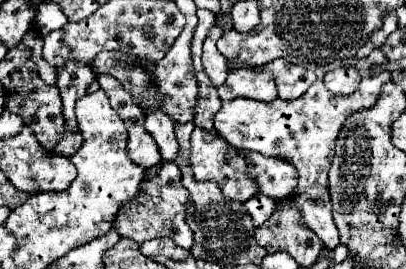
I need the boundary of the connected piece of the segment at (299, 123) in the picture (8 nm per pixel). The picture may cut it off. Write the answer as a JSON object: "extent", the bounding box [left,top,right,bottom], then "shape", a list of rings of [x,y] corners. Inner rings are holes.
{"extent":[214,49,390,249],"shape":[[[374,49],[364,59],[336,60],[318,67],[318,79],[314,85],[294,101],[274,99],[272,103],[262,103],[246,97],[232,99],[230,103],[222,103],[218,115],[214,115],[214,129],[234,147],[258,151],[262,155],[272,155],[292,163],[298,169],[298,187],[294,193],[294,203],[302,211],[302,223],[310,227],[328,249],[334,249],[338,241],[338,229],[332,221],[332,203],[328,197],[328,169],[334,157],[334,141],[340,133],[342,123],[356,111],[368,109],[376,103],[380,89],[390,81],[390,73],[370,73],[374,65],[384,65],[386,57],[380,49]],[[354,65],[362,73],[360,89],[352,95],[334,95],[330,93],[322,77],[324,73],[339,67]]]}

